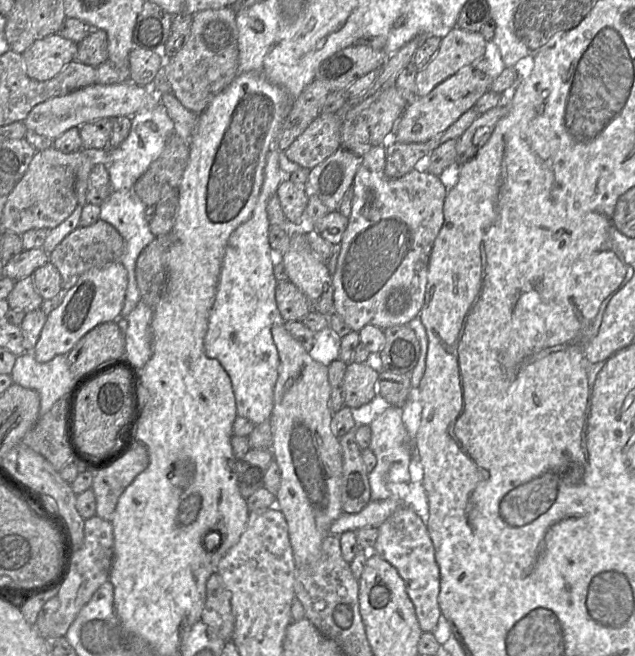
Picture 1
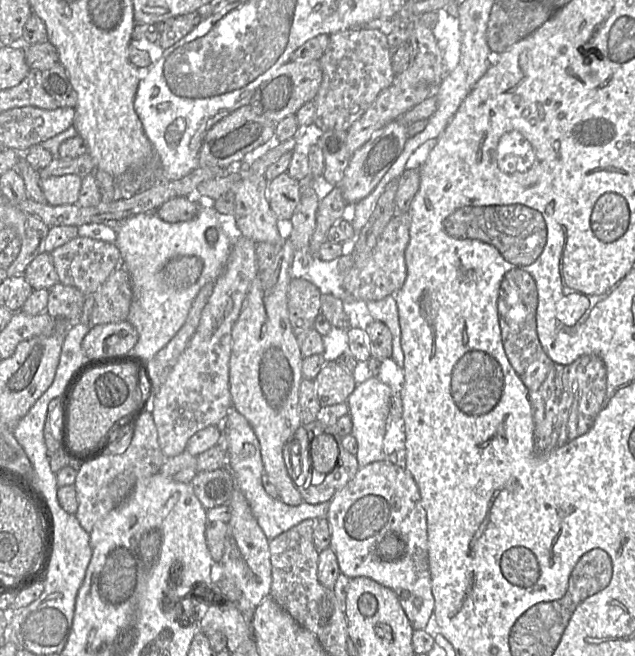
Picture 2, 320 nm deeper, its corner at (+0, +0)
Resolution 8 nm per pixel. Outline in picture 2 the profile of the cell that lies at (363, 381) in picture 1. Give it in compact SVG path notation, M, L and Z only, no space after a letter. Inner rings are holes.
M336 361L326 362L314 382L321 407L347 402L357 385L353 375Z

